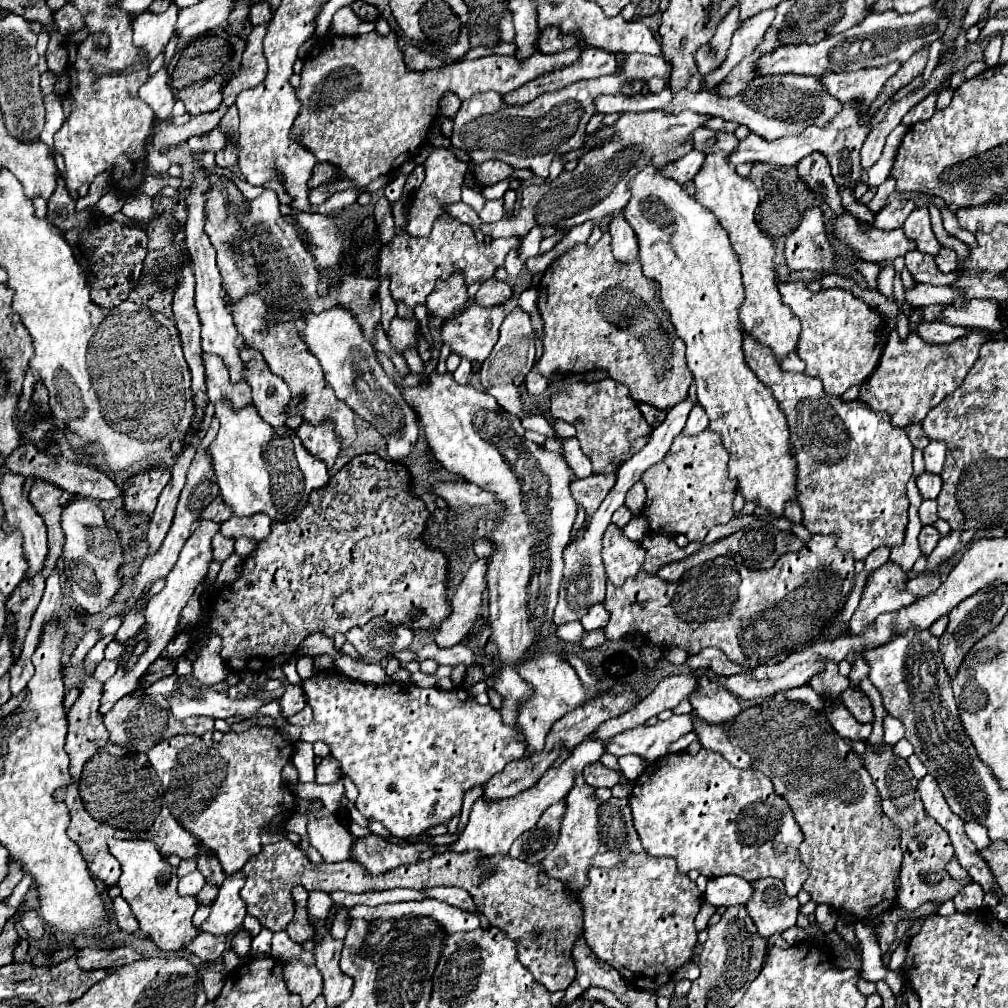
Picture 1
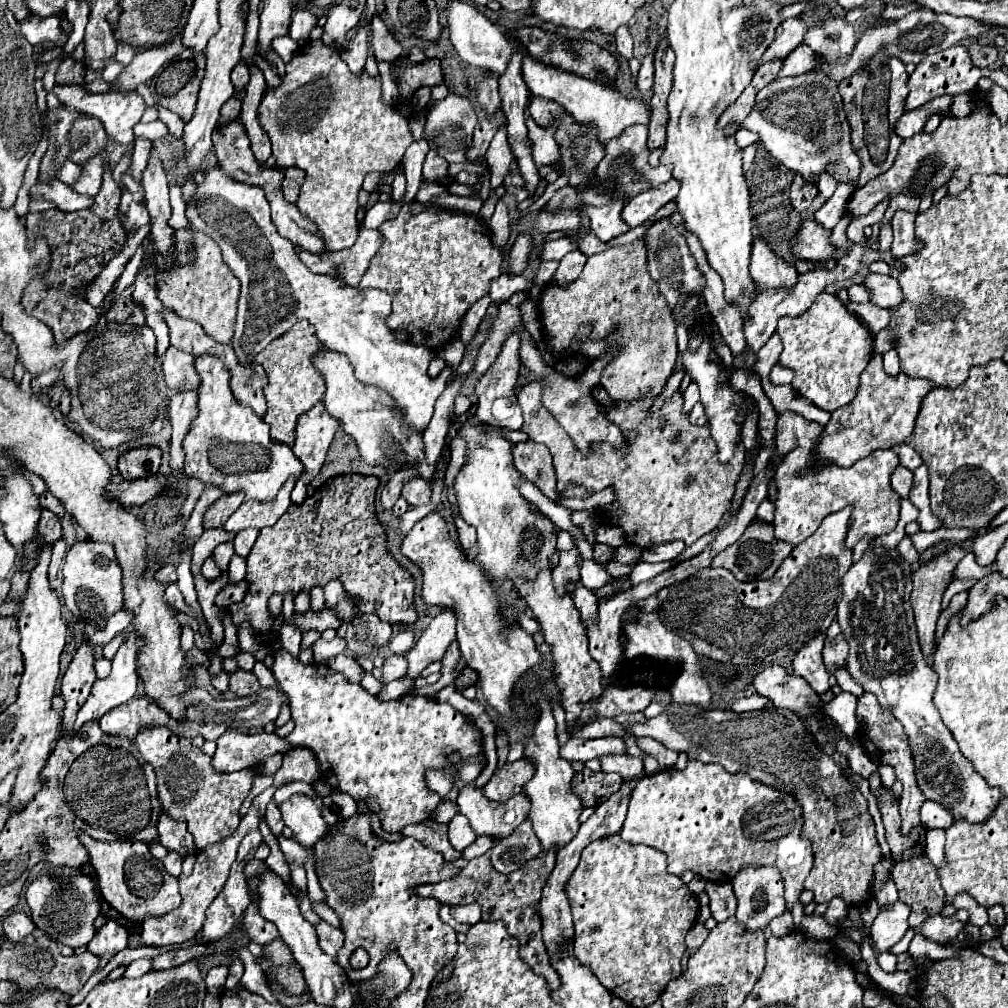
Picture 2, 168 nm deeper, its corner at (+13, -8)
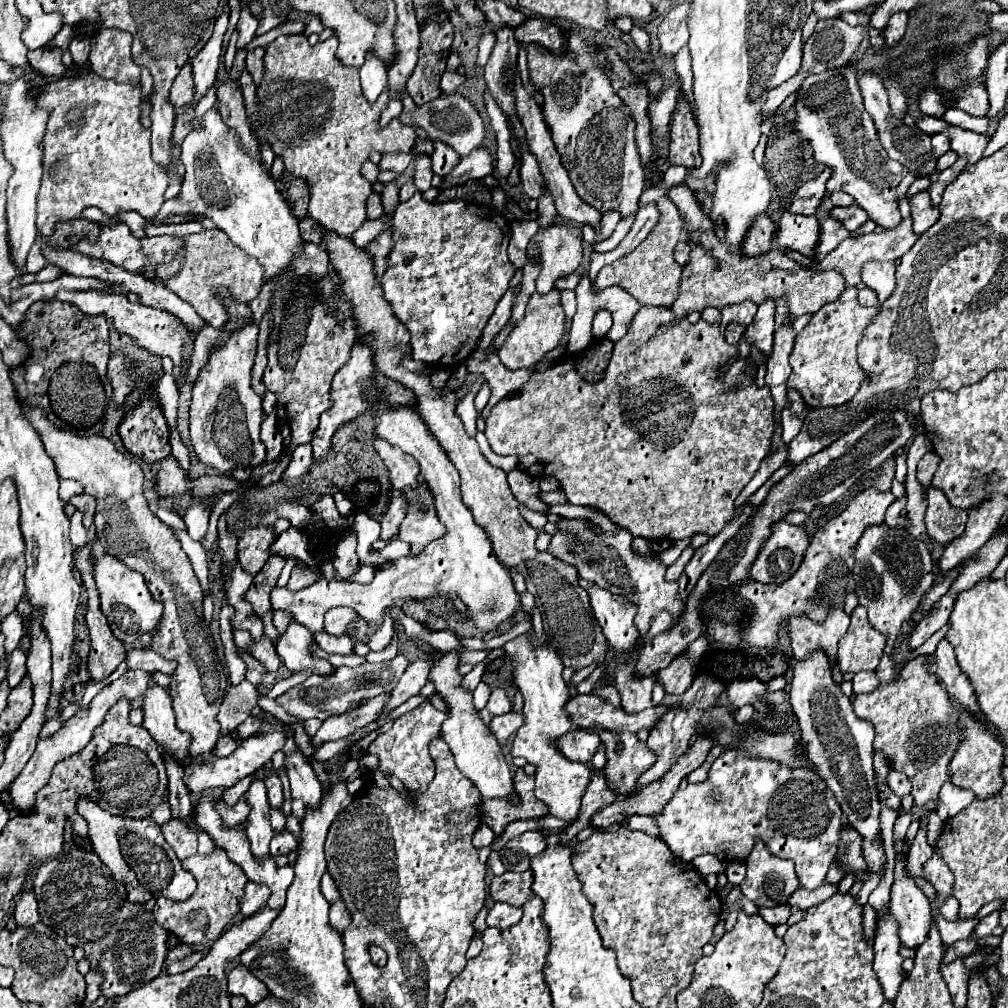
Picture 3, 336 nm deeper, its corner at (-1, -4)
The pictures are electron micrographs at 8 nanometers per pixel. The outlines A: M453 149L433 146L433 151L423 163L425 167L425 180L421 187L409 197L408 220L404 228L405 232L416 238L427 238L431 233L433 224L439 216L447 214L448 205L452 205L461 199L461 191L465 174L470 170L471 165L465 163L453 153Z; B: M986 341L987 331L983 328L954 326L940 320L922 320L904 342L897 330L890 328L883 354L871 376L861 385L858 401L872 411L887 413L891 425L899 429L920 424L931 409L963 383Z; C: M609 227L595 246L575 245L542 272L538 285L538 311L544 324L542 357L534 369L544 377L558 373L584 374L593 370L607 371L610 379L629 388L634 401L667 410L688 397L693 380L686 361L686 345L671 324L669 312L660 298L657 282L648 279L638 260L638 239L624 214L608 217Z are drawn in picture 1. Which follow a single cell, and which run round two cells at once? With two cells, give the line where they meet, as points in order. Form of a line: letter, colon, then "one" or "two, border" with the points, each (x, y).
A: one
B: two, border (912, 330), (929, 343), (948, 343), (972, 330)
C: two, border (605, 230), (610, 235), (611, 252), (617, 260), (621, 263), (637, 260)

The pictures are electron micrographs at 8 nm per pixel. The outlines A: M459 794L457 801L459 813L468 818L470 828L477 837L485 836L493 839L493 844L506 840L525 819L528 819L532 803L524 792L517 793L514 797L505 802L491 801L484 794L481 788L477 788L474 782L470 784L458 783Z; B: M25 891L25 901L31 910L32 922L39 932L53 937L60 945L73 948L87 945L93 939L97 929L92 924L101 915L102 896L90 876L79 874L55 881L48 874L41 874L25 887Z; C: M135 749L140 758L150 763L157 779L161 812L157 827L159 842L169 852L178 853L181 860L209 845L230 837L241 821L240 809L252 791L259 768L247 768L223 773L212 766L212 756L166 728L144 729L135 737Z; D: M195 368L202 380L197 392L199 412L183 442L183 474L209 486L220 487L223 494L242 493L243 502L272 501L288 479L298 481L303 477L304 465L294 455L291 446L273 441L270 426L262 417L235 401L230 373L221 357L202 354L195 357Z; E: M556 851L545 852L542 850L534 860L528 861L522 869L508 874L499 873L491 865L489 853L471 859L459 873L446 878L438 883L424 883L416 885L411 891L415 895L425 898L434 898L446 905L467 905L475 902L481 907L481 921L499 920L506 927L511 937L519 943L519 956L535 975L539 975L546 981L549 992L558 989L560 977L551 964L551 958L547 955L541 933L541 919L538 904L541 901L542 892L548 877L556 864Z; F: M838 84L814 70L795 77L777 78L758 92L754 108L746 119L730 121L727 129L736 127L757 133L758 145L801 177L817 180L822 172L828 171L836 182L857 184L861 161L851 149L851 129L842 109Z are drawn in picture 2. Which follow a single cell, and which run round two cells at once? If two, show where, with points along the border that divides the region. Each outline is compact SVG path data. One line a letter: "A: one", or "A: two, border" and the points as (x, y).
A: one
B: one
C: two, border (162, 813), (174, 820), (180, 820), (186, 826), (197, 849)
D: one
E: one
F: one

